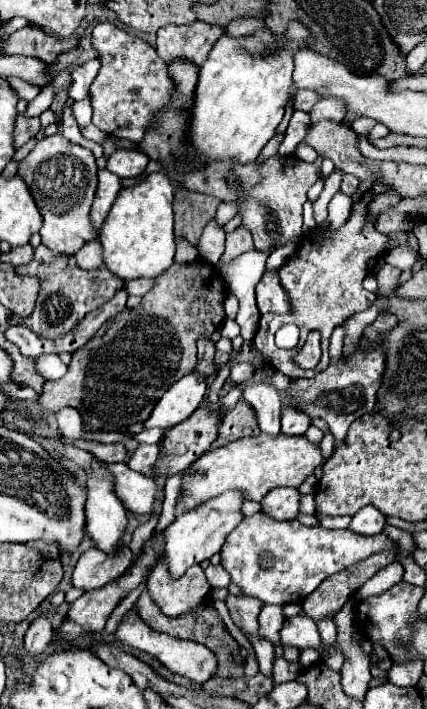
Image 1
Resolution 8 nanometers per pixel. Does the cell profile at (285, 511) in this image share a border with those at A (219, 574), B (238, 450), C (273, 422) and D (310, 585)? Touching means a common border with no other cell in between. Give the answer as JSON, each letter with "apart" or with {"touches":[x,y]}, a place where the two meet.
{"A":"apart","B":{"touches":[278,487]},"C":"apart","D":{"touches":[275,518]}}

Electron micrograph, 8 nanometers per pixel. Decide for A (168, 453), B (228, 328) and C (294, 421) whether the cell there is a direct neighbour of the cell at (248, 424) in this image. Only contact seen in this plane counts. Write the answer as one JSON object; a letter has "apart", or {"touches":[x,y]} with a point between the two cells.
{"A":{"touches":[217,433]},"B":"apart","C":"apart"}

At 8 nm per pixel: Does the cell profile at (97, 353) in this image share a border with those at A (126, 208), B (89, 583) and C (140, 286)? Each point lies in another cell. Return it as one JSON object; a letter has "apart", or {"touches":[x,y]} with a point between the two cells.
{"A":{"touches":[167,270]},"B":"apart","C":{"touches":[152,287]}}

